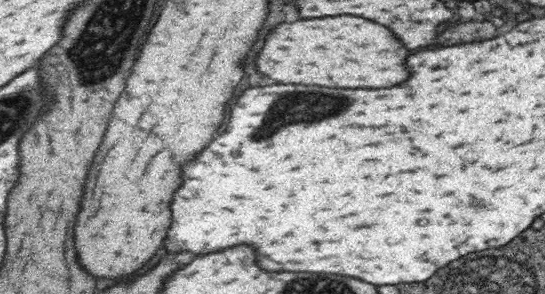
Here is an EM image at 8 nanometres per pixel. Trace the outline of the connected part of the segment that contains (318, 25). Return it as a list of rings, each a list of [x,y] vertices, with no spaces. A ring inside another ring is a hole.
[[[335,16],[335,18],[313,18],[297,20],[293,24],[279,24],[265,38],[261,52],[257,54],[255,66],[267,78],[283,84],[303,84],[303,86],[327,86],[327,88],[391,88],[403,78],[407,78],[405,58],[409,50],[387,30],[385,26],[373,24],[365,18],[355,16]]]

